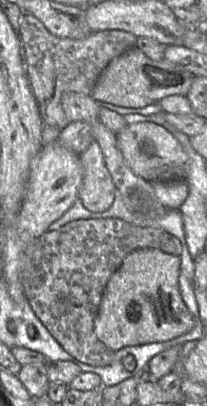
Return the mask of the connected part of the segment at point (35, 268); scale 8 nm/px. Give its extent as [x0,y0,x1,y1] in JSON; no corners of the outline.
[20,218,182,367]

